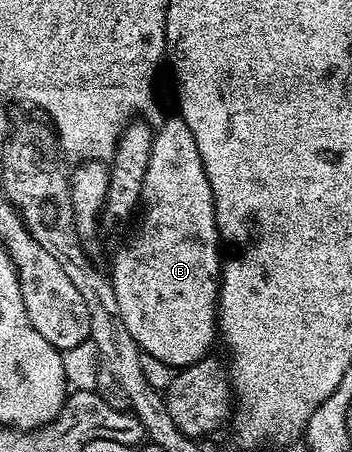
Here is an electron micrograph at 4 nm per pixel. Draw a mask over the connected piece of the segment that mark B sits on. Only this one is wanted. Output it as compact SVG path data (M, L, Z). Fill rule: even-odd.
M173 115L162 126L157 126L152 151L148 159L148 167L144 173L144 183L142 184L142 199L140 202L141 212L146 212L142 217L142 226L134 233L134 238L127 245L122 245L118 249L118 254L114 257L114 266L108 270L110 286L114 288L116 295L116 307L118 308L118 318L122 320L126 334L138 345L143 354L155 356L156 359L175 370L185 369L187 365L194 365L201 361L203 357L211 352L210 349L216 345L218 337L218 284L222 281L222 263L224 260L223 250L220 248L220 238L218 236L218 224L214 214L214 196L212 187L208 183L208 175L204 171L204 163L200 159L200 151L196 147L196 135L192 135L192 130L188 128L188 123L180 115Z

